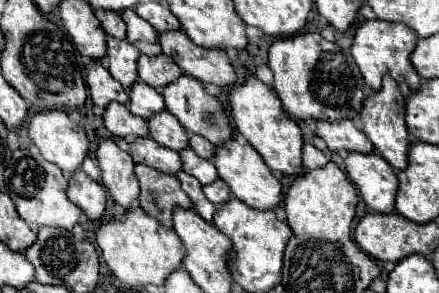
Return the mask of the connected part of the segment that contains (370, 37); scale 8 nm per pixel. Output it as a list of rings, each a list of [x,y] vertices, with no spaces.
[[[363,20],[357,24],[355,34],[353,34],[351,56],[357,62],[363,78],[365,78],[365,84],[371,90],[381,88],[383,74],[389,74],[399,84],[407,84],[411,90],[415,90],[421,86],[421,78],[417,76],[413,64],[409,62],[409,54],[415,48],[415,42],[417,42],[415,32],[411,32],[411,28],[405,24],[385,22],[385,20]]]

